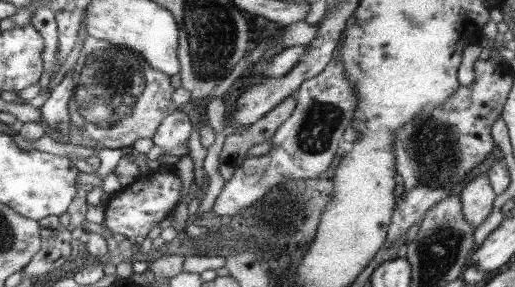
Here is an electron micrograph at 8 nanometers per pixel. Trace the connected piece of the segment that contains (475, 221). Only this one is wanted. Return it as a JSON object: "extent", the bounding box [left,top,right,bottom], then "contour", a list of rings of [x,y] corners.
{"extent":[461,174,496,229],"contour":[[[487,174],[478,175],[461,190],[461,211],[465,221],[477,229],[481,223],[487,221],[489,213],[493,211],[496,197]]]}

